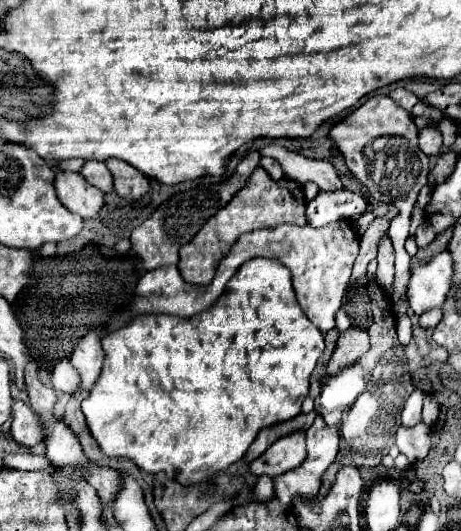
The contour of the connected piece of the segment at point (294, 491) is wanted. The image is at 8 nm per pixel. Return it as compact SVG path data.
M317 415L315 423L307 429L307 459L301 463L301 467L297 467L293 471L287 471L285 475L273 477L275 499L289 507L293 503L293 497L305 497L305 499L317 497L317 493L321 489L321 477L323 477L325 469L335 461L337 449L339 449L339 431L337 431L337 427L327 427L323 417Z

